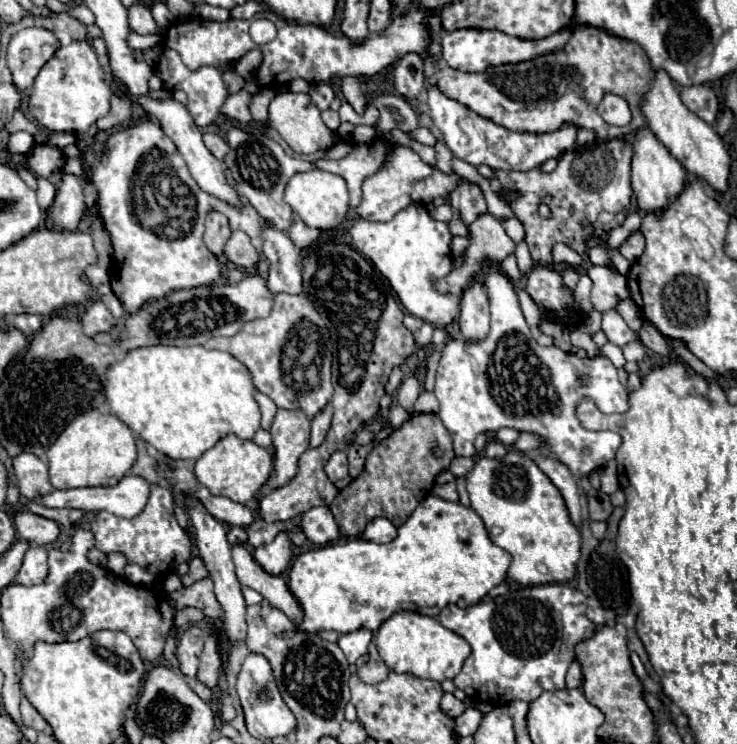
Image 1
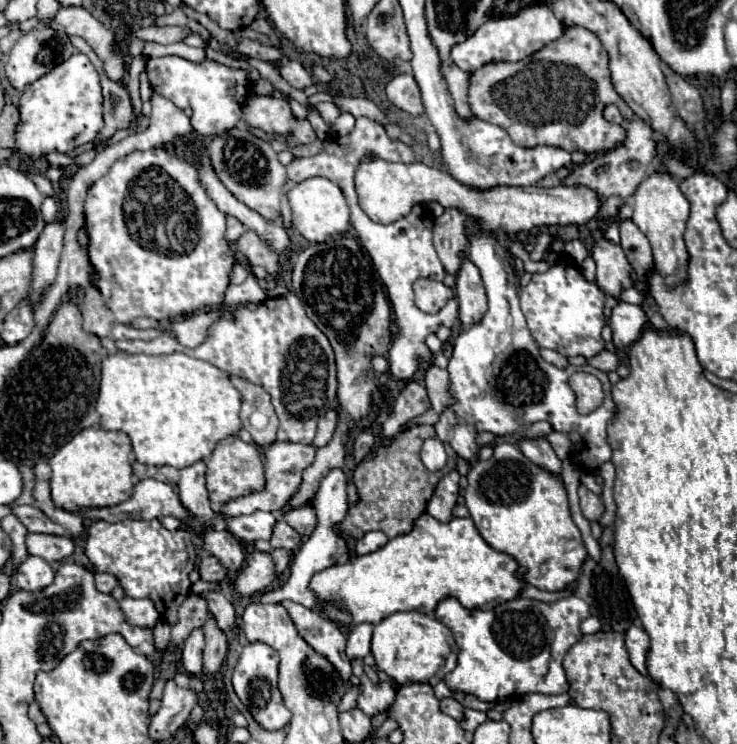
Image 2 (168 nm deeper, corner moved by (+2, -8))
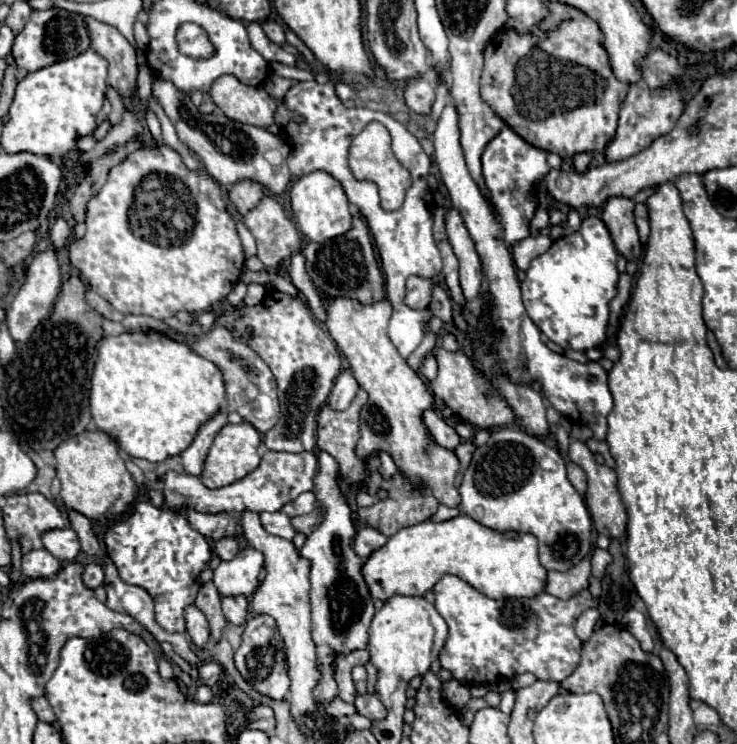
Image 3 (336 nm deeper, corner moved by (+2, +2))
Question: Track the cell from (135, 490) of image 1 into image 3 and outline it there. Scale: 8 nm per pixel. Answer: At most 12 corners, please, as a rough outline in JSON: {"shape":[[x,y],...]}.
{"shape":[[264,453],[226,487],[166,473],[166,505],[280,511],[314,491],[314,453]]}

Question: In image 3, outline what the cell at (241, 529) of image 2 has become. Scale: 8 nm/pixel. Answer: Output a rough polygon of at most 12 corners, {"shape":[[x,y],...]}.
{"shape":[[282,511],[262,513],[262,525],[268,533],[294,539],[296,531],[290,517]]}

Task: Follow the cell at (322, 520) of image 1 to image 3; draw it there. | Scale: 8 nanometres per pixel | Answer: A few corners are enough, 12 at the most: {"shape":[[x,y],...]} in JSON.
{"shape":[[312,491],[302,493],[282,513],[288,517],[306,515],[316,509]]}

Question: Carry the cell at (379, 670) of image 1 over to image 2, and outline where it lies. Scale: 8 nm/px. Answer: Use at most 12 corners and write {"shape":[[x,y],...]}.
{"shape":[[360,679],[358,707],[374,717],[396,695],[390,681]]}

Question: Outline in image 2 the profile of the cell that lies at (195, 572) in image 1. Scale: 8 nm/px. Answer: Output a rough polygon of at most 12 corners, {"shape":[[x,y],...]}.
{"shape":[[204,557],[198,565],[200,579],[206,583],[224,581],[226,569],[218,559]]}

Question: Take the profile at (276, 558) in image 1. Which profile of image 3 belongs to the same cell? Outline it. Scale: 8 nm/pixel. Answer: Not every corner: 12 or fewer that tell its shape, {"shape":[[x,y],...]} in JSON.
{"shape":[[244,549],[214,569],[222,597],[250,597],[258,587],[262,553]]}

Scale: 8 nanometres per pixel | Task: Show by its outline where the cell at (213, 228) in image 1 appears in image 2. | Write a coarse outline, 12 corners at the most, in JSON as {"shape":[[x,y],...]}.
{"shape":[[228,217],[226,241],[234,243],[246,229]]}

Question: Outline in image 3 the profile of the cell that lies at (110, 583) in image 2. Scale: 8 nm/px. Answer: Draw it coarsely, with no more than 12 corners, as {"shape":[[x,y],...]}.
{"shape":[[98,563],[84,567],[82,581],[88,589],[104,583],[104,569]]}

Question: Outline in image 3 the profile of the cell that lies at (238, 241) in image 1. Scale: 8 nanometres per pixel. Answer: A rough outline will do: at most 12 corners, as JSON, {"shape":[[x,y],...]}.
{"shape":[[266,195],[242,217],[258,259],[278,267],[302,247],[282,205]]}

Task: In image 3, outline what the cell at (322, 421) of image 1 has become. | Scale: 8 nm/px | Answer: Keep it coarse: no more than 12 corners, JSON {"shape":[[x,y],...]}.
{"shape":[[352,369],[336,377],[328,405],[342,411],[352,403],[358,381]]}

